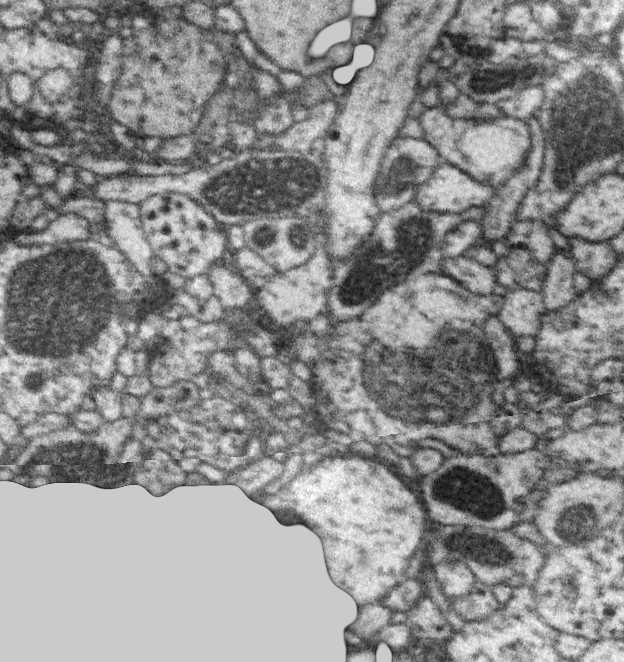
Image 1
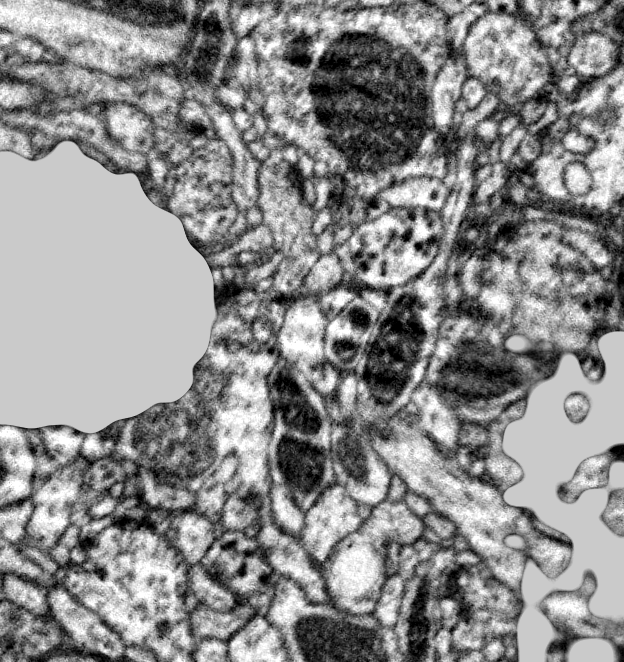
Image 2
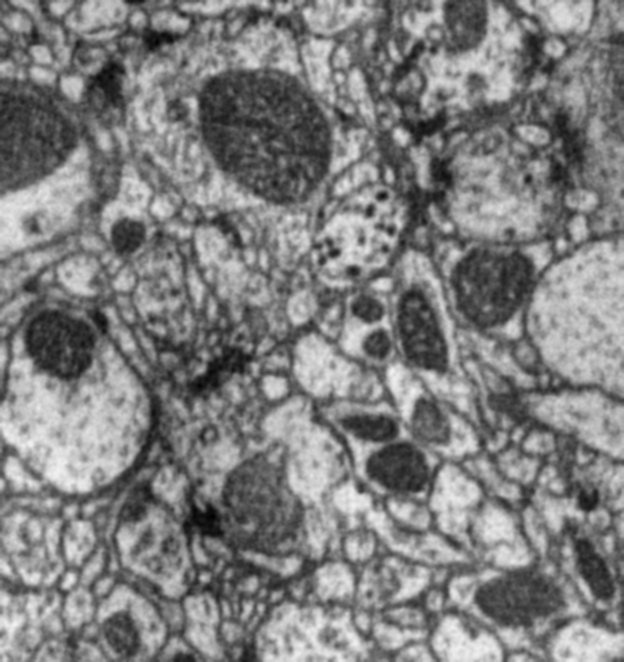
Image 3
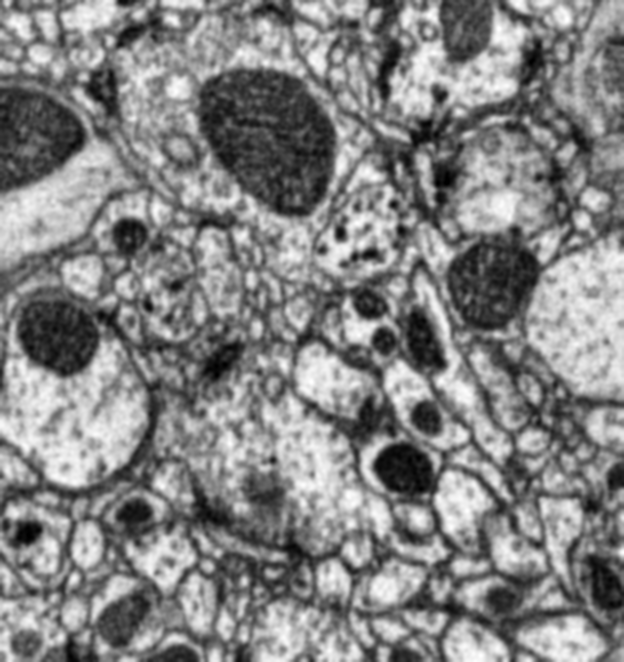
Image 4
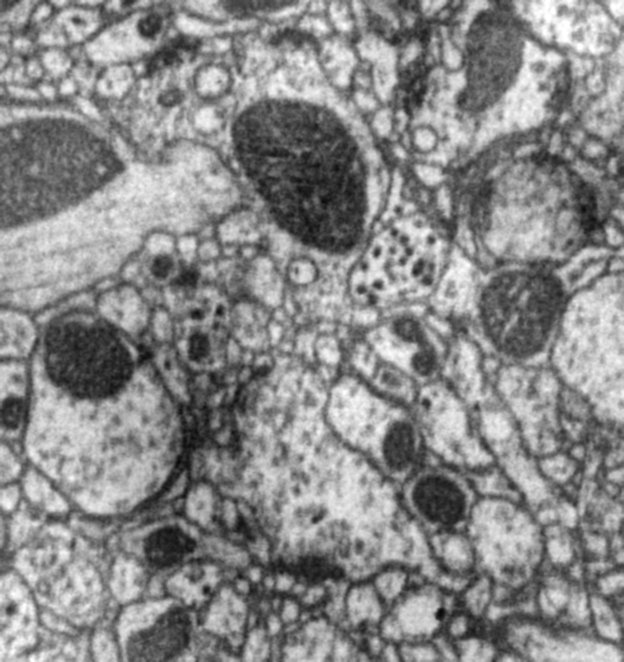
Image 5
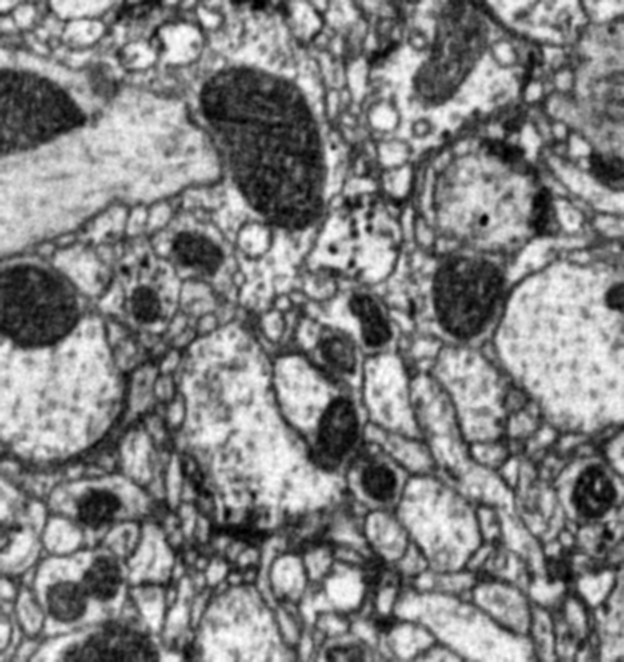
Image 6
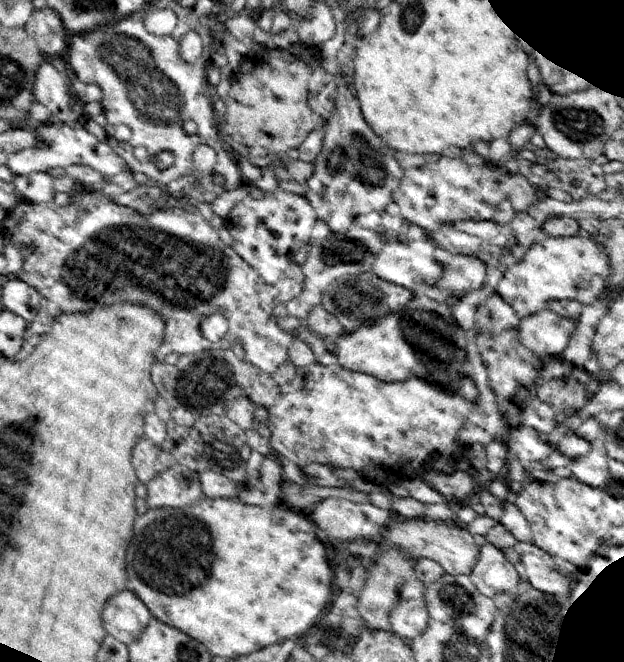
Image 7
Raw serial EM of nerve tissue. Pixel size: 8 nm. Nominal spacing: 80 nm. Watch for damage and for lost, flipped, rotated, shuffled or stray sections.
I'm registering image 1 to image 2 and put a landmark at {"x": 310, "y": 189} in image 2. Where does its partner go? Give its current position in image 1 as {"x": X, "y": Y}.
{"x": 163, "y": 335}

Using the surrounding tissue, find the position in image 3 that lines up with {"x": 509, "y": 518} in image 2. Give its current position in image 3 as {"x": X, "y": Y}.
{"x": 595, "y": 402}

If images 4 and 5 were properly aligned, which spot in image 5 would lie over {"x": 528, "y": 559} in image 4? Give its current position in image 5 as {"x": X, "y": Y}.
{"x": 562, "y": 587}

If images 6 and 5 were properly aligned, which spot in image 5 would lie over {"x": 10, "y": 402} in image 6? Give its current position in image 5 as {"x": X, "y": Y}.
{"x": 70, "y": 451}

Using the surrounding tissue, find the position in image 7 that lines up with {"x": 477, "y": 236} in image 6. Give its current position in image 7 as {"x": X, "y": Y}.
{"x": 307, "y": 122}

